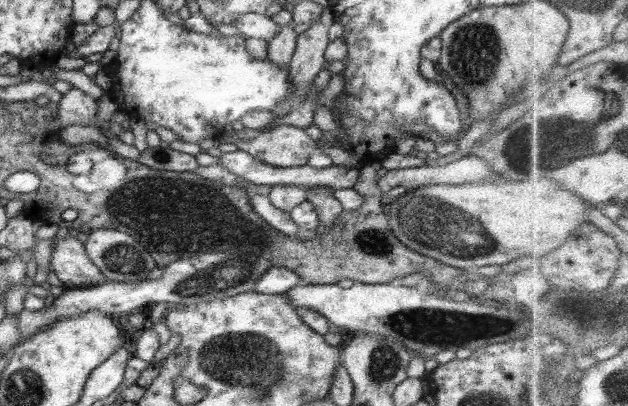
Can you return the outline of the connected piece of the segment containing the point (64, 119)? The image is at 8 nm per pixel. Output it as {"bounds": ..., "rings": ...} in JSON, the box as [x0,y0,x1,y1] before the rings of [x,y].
{"bounds":[58,87,98,128],"rings":[[[76,87],[68,90],[63,94],[58,106],[60,128],[68,125],[94,126],[98,102],[84,91]]]}

